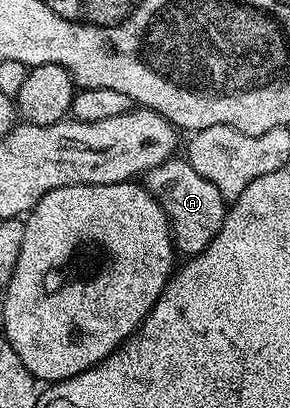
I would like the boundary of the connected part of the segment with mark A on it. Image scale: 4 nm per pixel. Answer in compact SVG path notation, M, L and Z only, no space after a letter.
M172 156L166 163L154 167L146 175L146 187L158 199L162 211L168 216L168 224L172 227L172 240L179 252L184 255L195 255L206 251L218 235L224 222L226 202L224 197L210 183L210 179L202 179L194 167L190 167L187 159Z

